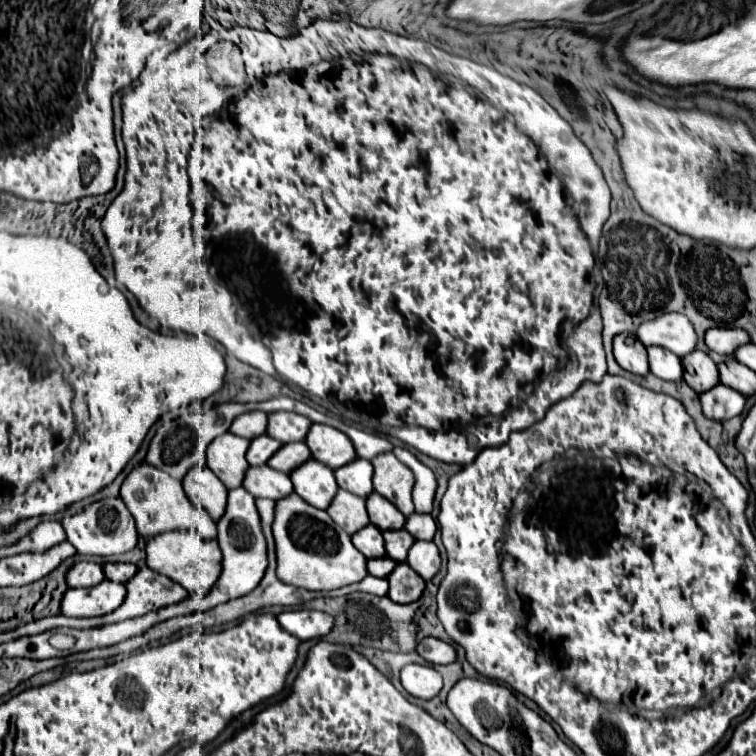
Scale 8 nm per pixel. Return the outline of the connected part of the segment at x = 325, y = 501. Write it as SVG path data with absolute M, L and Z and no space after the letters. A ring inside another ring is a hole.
M316 459L296 467L290 473L290 479L294 483L294 491L318 509L326 509L338 491L334 471Z

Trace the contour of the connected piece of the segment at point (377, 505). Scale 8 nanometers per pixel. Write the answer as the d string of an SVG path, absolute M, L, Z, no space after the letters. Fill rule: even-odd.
M372 491L366 499L366 507L368 507L368 515L370 515L370 523L374 523L380 531L386 529L402 529L406 517L388 503L386 497L378 495L376 491Z

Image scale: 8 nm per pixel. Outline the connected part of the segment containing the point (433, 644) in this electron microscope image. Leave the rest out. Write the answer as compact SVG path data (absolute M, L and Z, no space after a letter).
M428 637L428 639L422 639L418 645L416 645L416 653L422 655L428 663L434 663L434 665L444 665L444 663L452 663L456 659L456 651L450 643L442 641L442 639L436 639L436 637Z

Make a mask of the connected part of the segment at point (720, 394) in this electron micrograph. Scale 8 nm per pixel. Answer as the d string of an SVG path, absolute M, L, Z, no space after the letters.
M718 383L716 387L712 387L710 391L700 395L700 403L702 403L702 411L708 419L716 419L716 421L724 421L730 417L736 417L742 413L744 405L746 405L746 397L722 383Z

